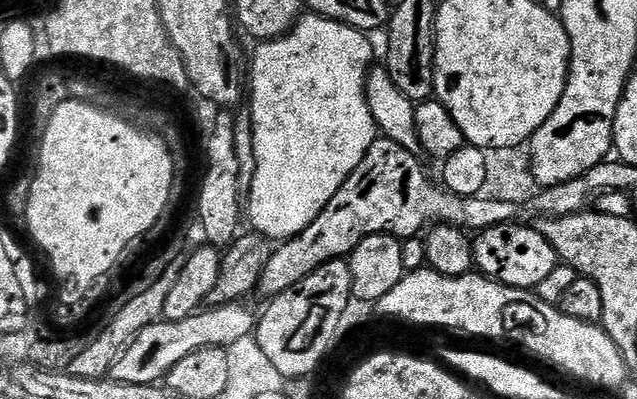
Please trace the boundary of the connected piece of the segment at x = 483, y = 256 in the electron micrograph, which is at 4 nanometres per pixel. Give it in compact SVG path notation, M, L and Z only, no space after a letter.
M527 223L498 225L478 234L473 241L474 268L482 276L500 281L502 285L533 291L561 262L555 248L540 235L538 228L531 226L530 229L523 224Z

